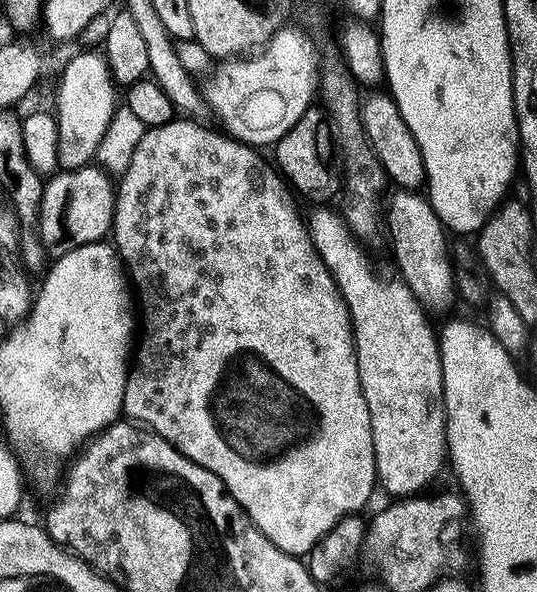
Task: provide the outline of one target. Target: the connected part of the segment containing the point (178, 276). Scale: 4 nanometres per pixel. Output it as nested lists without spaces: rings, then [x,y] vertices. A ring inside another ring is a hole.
[[[175,118],[159,128],[147,128],[144,138],[140,138],[132,153],[128,170],[116,184],[112,244],[128,273],[128,280],[136,293],[136,304],[140,309],[140,335],[136,340],[132,367],[126,378],[122,411],[131,421],[145,426],[155,436],[162,436],[192,462],[219,476],[227,492],[242,492],[240,500],[244,511],[247,516],[256,517],[258,529],[275,541],[278,547],[294,550],[298,544],[297,536],[303,534],[304,528],[308,535],[316,536],[314,538],[326,536],[340,520],[351,514],[358,514],[369,502],[374,488],[376,489],[374,439],[368,406],[362,397],[350,312],[338,293],[332,274],[324,266],[312,242],[307,221],[294,209],[294,204],[290,201],[291,193],[280,179],[279,173],[269,163],[266,165],[254,153],[257,151],[253,147],[226,134],[220,136],[216,132],[205,132],[200,125],[193,124],[190,120],[193,119]],[[274,376],[286,388],[294,388],[304,396],[320,402],[326,418],[326,428],[320,430],[320,436],[314,440],[312,452],[296,454],[290,464],[286,456],[282,466],[274,466]]]

